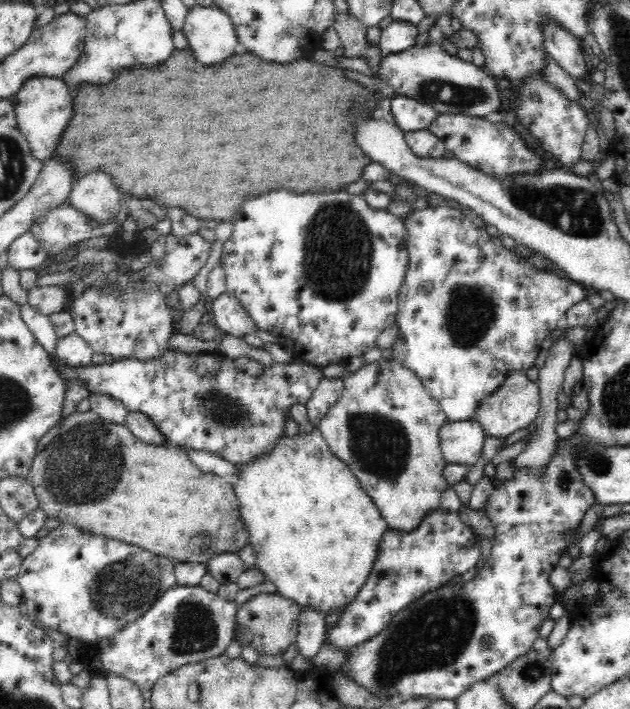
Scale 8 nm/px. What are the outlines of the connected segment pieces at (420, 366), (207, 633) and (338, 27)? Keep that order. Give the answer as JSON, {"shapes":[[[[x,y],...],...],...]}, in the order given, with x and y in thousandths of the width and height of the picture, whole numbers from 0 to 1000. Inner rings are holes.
{"shapes":[[[[708,291],[678,292],[671,296],[657,299],[644,306],[643,316],[646,339],[644,353],[648,357],[648,379],[637,406],[633,408],[633,432],[627,449],[632,457],[632,474],[624,485],[622,505],[657,523],[662,532],[668,535],[676,550],[697,567],[705,577],[711,597],[743,594],[752,590],[752,578],[762,564],[768,564],[775,556],[787,553],[787,547],[800,539],[803,528],[813,522],[835,523],[848,518],[848,508],[859,494],[862,480],[871,477],[876,468],[889,464],[887,456],[894,454],[898,439],[914,426],[930,422],[930,408],[921,399],[900,395],[884,382],[873,379],[852,381],[843,375],[837,365],[819,360],[814,351],[803,350],[792,334],[778,334],[770,322],[752,317],[749,312],[727,295],[717,295]]],[[[279,824],[263,832],[225,872],[202,880],[192,890],[183,891],[178,898],[163,900],[156,908],[146,911],[133,913],[119,908],[117,927],[130,934],[135,942],[143,942],[146,932],[156,928],[162,934],[159,951],[167,953],[171,948],[179,948],[187,953],[203,956],[203,959],[217,965],[225,975],[238,973],[251,956],[263,953],[273,945],[279,945],[279,942],[286,942],[298,934],[321,934],[327,928],[337,928],[357,920],[370,903],[376,858],[375,850],[362,849],[357,843],[333,836],[317,825],[302,828]]],[[[533,20],[529,39],[540,51],[541,65],[548,69],[548,80],[573,80],[587,89],[587,94],[598,102],[605,80],[605,71],[584,63],[583,41],[562,24],[552,20]]]]}

